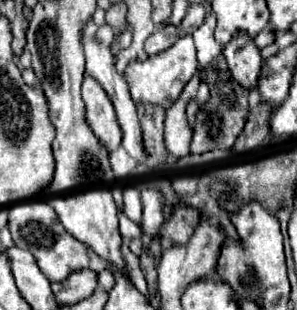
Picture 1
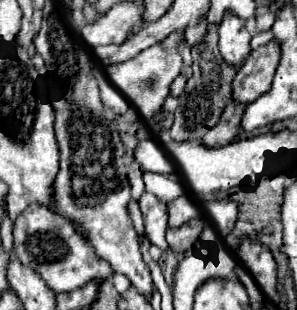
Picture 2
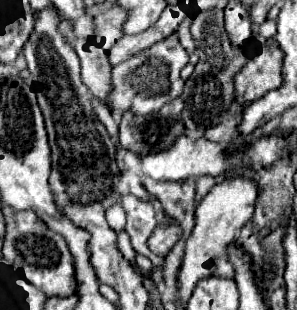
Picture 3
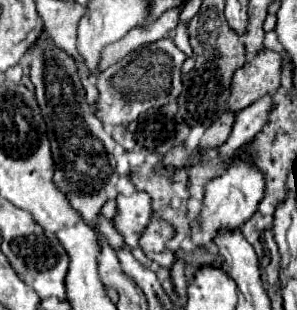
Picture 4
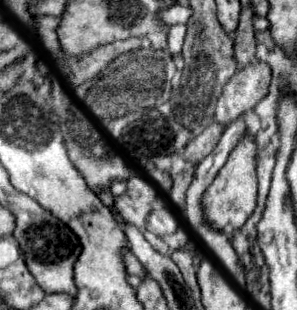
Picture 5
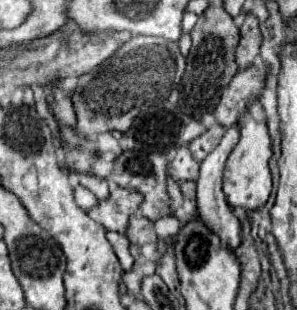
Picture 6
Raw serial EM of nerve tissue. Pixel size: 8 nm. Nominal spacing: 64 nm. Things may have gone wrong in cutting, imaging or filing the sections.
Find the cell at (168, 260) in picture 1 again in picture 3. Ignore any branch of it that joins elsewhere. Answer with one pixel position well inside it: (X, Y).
(229, 205)

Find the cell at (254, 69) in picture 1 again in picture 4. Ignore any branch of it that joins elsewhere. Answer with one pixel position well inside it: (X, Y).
(236, 2)

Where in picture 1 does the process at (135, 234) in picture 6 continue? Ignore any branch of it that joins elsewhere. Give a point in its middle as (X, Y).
(183, 222)

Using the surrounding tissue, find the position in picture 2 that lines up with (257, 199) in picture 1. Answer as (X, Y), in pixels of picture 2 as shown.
(250, 224)

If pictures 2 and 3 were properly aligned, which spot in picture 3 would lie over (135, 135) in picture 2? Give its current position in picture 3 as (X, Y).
(124, 142)

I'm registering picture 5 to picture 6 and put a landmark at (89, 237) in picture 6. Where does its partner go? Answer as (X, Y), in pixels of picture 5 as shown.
(103, 224)

